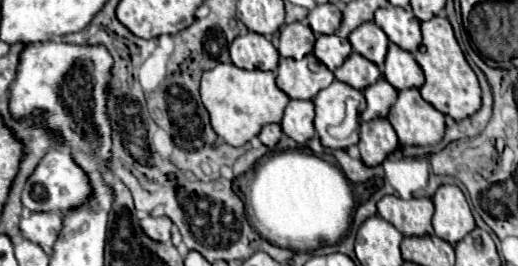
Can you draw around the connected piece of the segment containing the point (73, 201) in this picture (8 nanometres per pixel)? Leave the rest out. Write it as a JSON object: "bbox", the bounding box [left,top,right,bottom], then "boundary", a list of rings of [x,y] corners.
{"bbox":[22,147,90,211],"boundary":[[[62,147],[50,149],[40,163],[36,165],[34,173],[28,177],[24,191],[22,191],[22,205],[30,211],[66,211],[74,205],[80,205],[90,195],[90,185],[86,181],[86,173],[74,165],[70,151]]]}

